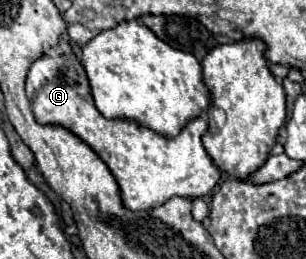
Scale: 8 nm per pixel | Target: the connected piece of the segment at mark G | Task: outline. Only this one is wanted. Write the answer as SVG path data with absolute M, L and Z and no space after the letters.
M70 53L70 55L42 55L40 59L36 59L28 71L26 77L26 95L30 99L30 105L34 105L34 117L38 123L42 125L62 125L64 129L68 129L70 133L74 133L78 139L82 139L104 163L106 167L112 171L118 187L120 187L120 195L122 195L122 203L126 209L130 211L142 211L142 209L154 209L160 207L162 203L166 203L170 197L180 195L180 197L204 197L210 195L210 191L216 187L216 183L220 181L222 171L216 167L216 163L212 163L210 155L206 153L204 145L202 145L202 137L208 131L208 121L206 115L200 115L196 119L192 119L182 133L176 139L164 139L162 135L134 123L134 121L118 121L118 119L106 119L94 105L94 99L90 93L82 91L82 75L84 75L84 65L80 63L80 59Z

